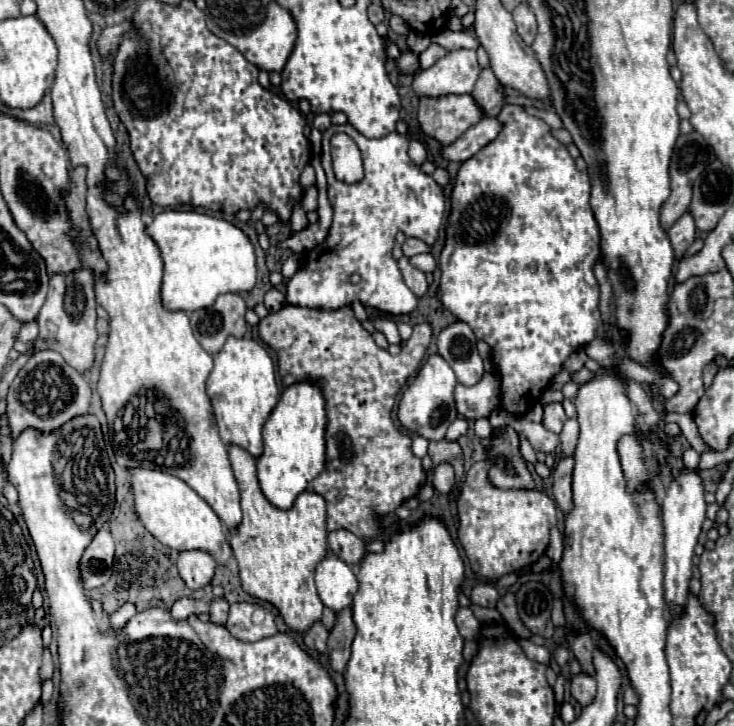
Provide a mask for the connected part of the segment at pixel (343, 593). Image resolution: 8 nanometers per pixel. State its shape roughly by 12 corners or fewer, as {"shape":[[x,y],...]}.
{"shape":[[331,552],[317,564],[321,602],[333,612],[351,606],[357,578]]}

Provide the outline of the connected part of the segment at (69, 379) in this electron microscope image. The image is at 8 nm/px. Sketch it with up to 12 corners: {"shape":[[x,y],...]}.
{"shape":[[59,352],[29,358],[7,392],[13,438],[85,414],[87,380]]}

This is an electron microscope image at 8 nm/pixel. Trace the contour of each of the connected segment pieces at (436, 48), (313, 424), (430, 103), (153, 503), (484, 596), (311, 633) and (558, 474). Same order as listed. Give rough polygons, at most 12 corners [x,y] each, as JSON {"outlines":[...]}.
{"outlines":[[[431,42],[419,54],[421,68],[433,66],[447,54],[443,46]],[[319,384],[287,386],[263,426],[257,476],[277,508],[325,466]],[[471,94],[421,96],[417,120],[449,146],[483,116]],[[137,468],[143,526],[177,552],[233,556],[211,506],[183,480]],[[477,584],[471,602],[495,608],[497,590],[491,584]],[[315,622],[303,636],[311,650],[327,652],[327,628]],[[561,458],[553,470],[553,496],[563,514],[573,506],[573,458]]]}

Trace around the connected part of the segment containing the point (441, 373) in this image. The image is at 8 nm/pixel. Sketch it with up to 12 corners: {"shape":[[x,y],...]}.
{"shape":[[431,354],[399,402],[399,420],[443,440],[457,418],[455,372]]}

